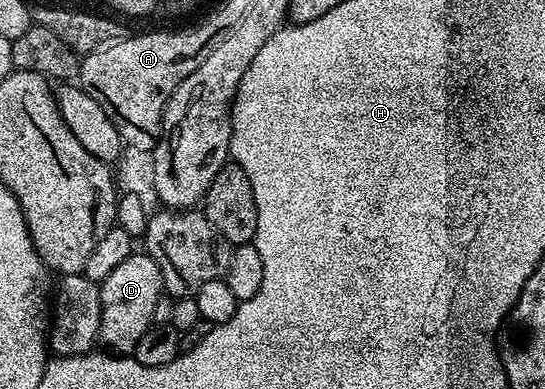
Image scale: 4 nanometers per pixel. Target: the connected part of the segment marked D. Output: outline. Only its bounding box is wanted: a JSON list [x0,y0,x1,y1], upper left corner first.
[99,252,165,356]

